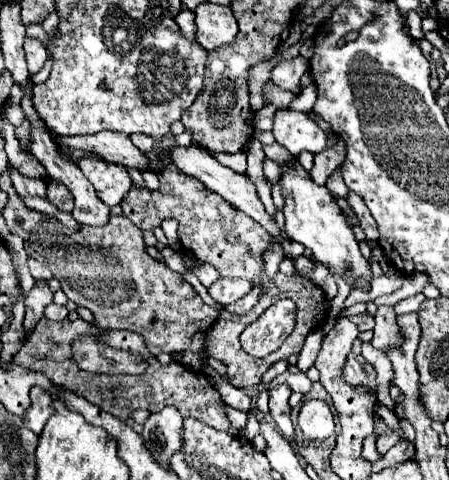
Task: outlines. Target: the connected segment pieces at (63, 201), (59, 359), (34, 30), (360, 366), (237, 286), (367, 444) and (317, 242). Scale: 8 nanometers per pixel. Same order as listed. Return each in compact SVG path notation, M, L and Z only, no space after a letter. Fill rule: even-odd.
M49 182L49 186L47 186L47 198L49 198L49 202L55 204L59 210L71 212L71 208L73 208L73 204L71 204L71 192L67 190L65 184Z
M43 318L37 324L35 332L27 338L23 348L17 352L15 364L23 366L23 368L31 368L33 372L43 372L45 376L49 376L49 380L55 388L63 388L63 390L75 392L77 396L83 396L91 404L97 404L99 408L103 408L105 412L113 414L115 418L119 418L123 422L137 408L143 408L149 412L161 412L163 406L175 406L183 418L195 418L215 430L229 428L229 420L223 410L225 404L221 400L221 394L213 388L213 384L207 380L207 376L201 370L189 370L177 362L161 364L157 358L153 358L149 354L143 338L135 332L125 332L125 330L113 332L111 330L111 332L103 334L103 342L111 348L143 354L149 362L145 374L141 374L141 376L127 376L127 374L125 376L105 376L105 374L91 374L91 372L79 370L79 366L73 362L73 356L71 356L71 342L77 338L77 334L87 334L87 332L91 332L91 324L81 318L77 318L75 322L71 322L71 320L53 322L53 320Z
M30 24L26 28L26 36L33 39L38 39L45 47L48 45L48 37L41 24Z
M361 340L353 342L353 350L349 352L347 364L343 366L343 380L349 386L357 386L357 388L369 388L369 392L377 394L377 382L375 382L377 374L375 368L361 356Z
M219 278L211 288L209 294L215 302L227 306L237 302L239 298L247 296L247 292L251 290L251 282L241 280L241 278Z
M372 433L367 436L363 442L362 455L365 459L370 461L372 464L382 458L382 455L376 451L376 435Z
M297 162L295 166L283 166L281 168L281 192L285 196L285 232L291 240L303 244L305 248L311 248L315 254L315 260L321 262L323 266L327 266L327 270L335 276L345 278L347 272L351 272L351 282L355 284L359 278L371 282L371 266L369 262L361 256L359 252L359 244L351 232L351 228L347 226L345 218L341 216L341 208L337 206L337 202L331 198L329 190L325 186L317 186L309 172L301 168L301 164Z

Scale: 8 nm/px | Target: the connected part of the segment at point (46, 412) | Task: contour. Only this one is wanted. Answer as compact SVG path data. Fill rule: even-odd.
M39 386L31 388L31 394L29 394L29 396L31 396L31 406L27 408L23 422L25 422L25 426L31 428L35 434L41 434L45 422L47 422L47 420L51 418L51 414L55 412L53 406L51 406L53 398L51 398L49 392L45 392L45 390L39 388Z

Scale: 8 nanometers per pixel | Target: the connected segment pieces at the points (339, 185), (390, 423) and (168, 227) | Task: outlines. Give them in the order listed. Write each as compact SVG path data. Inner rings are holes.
M341 166L331 174L331 178L329 178L329 182L327 182L327 188L333 192L333 194L337 194L337 196L341 196L341 198L345 198L347 196L347 192L349 192L349 188L345 186L345 182L343 182L343 176L341 176Z
M377 404L375 405L375 411L377 412L377 414L379 414L379 416L381 416L381 418L392 431L402 433L399 419L392 411L390 411L387 407L383 405L377 406Z
M163 220L161 224L167 240L169 240L169 246L171 248L179 248L179 238L177 238L177 222L175 220Z

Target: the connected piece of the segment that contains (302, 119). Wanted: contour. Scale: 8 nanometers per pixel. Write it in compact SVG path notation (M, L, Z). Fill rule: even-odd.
M293 110L275 112L273 134L277 144L285 146L293 156L297 156L301 150L317 154L327 144L327 134L307 114Z

